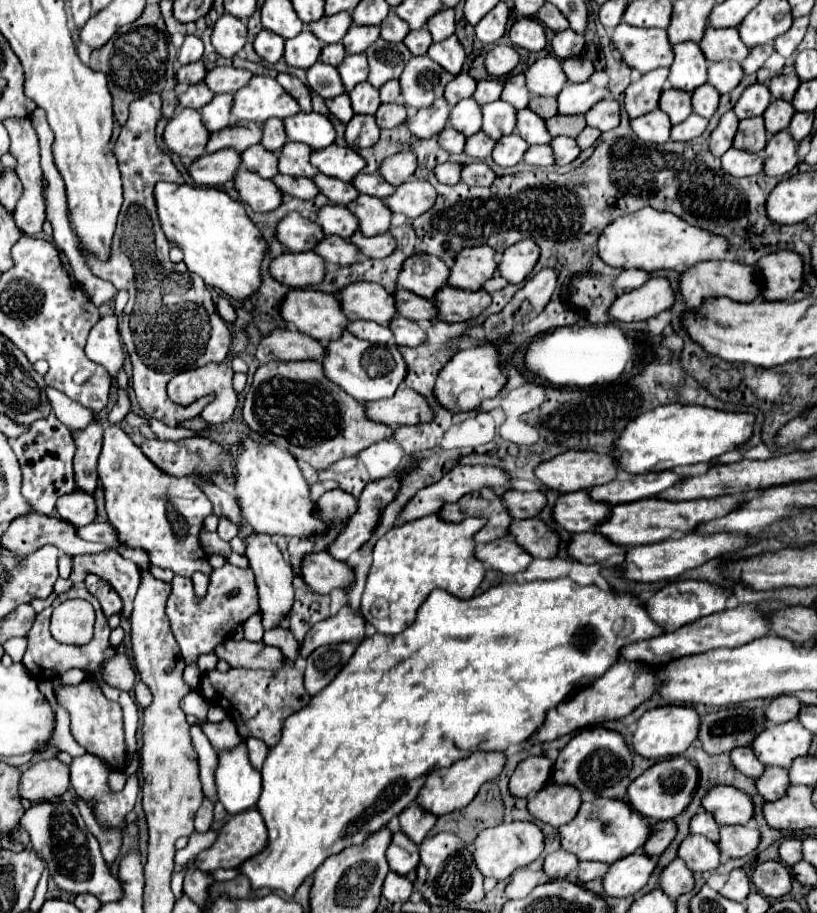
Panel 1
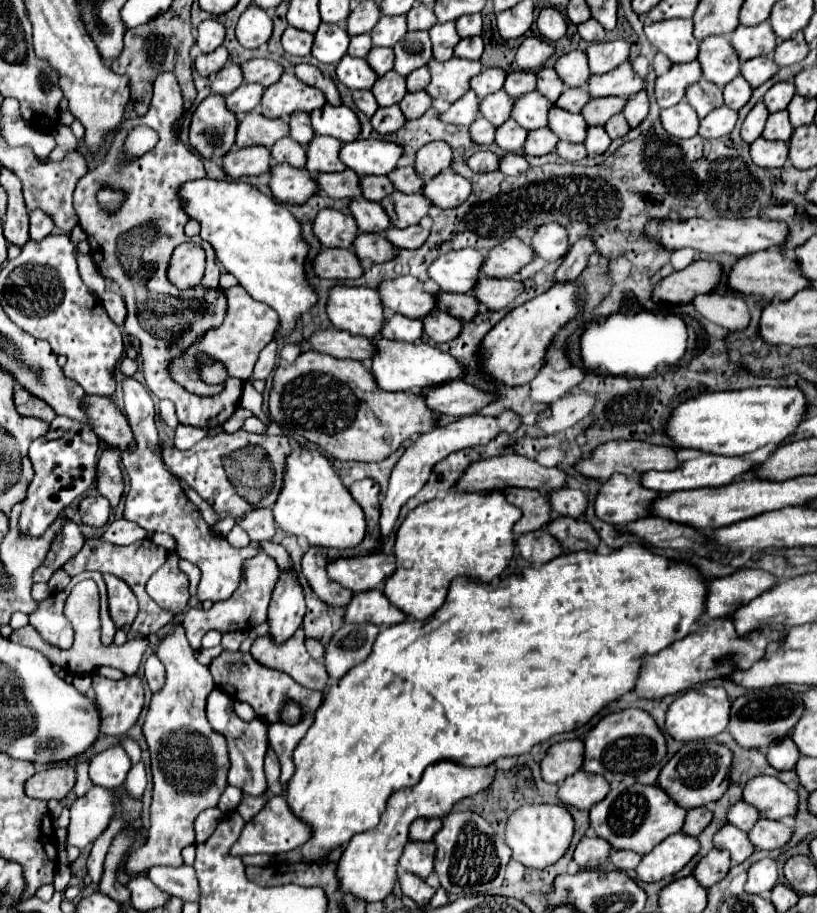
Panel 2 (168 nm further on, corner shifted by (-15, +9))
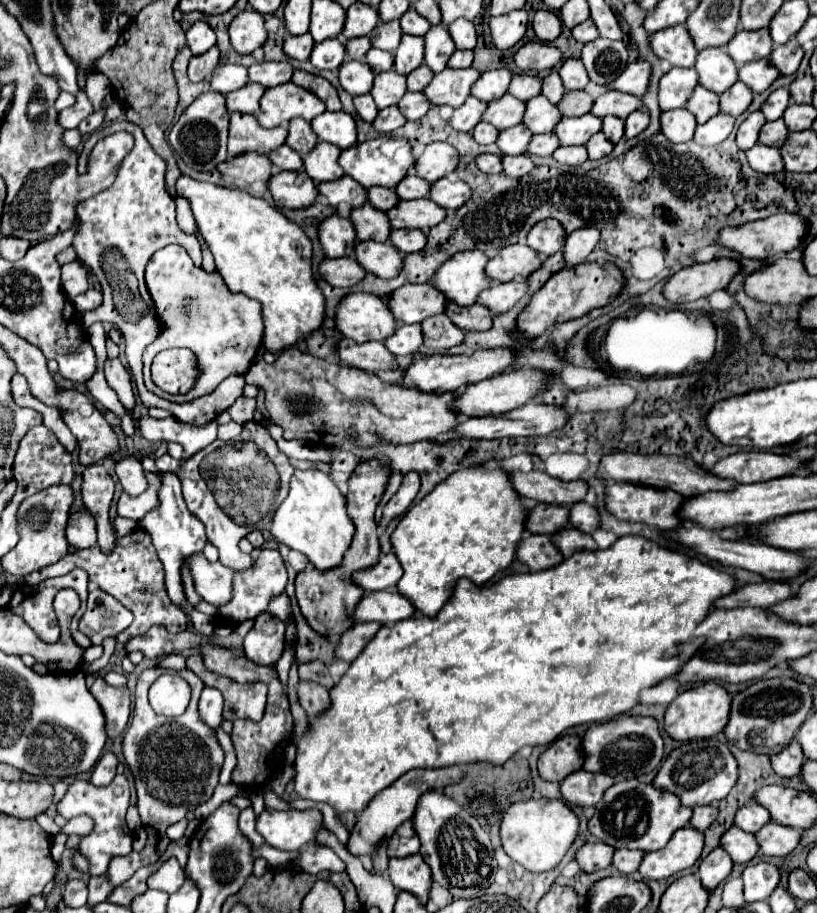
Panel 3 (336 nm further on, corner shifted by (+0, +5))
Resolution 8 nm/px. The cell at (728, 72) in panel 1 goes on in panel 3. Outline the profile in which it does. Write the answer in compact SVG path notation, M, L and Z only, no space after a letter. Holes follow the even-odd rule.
M767 57L753 61L753 63L745 63L739 69L739 81L743 81L753 93L763 93L779 77L781 77L781 73L777 71L777 67L773 67L771 59L767 59Z

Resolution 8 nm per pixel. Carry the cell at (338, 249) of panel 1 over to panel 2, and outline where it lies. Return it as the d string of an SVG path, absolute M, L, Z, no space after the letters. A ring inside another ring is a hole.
M358 233L352 251L358 259L368 259L372 263L384 263L394 257L394 247L388 243L384 233Z

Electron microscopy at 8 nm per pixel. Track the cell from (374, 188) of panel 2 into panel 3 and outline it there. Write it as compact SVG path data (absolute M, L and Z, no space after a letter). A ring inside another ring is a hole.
M373 187L373 189L369 189L369 203L381 211L389 211L399 203L399 197L395 195L395 189Z

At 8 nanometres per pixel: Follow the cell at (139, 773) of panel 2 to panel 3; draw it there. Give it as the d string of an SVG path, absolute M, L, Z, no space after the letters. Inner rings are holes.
M117 775L113 779L113 783L109 783L105 787L95 787L95 785L89 785L89 781L79 779L67 789L65 797L57 803L57 813L65 819L85 813L95 821L93 831L87 837L81 837L81 845L79 845L79 851L91 863L91 869L89 869L91 875L107 875L107 867L113 857L131 853L133 835L125 823L127 807L129 807L129 783L127 783L125 775Z

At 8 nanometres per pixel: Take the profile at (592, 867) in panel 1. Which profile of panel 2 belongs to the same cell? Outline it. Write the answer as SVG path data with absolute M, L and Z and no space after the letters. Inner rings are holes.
M612 851L610 853L610 863L620 871L634 869L640 863L640 859L642 857L638 853L634 853L634 851Z

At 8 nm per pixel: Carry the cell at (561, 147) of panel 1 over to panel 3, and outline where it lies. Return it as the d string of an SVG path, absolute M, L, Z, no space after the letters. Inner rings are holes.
M597 133L593 135L593 139L589 139L587 149L589 149L589 159L603 159L613 151L613 143L609 143L609 139L605 139L605 135Z

